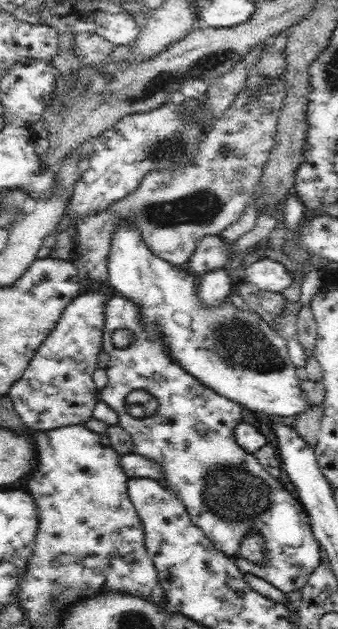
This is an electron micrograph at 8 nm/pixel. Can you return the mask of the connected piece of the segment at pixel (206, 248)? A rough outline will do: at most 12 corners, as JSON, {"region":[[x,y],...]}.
{"region":[[221,236],[202,237],[185,268],[193,275],[229,268]]}

